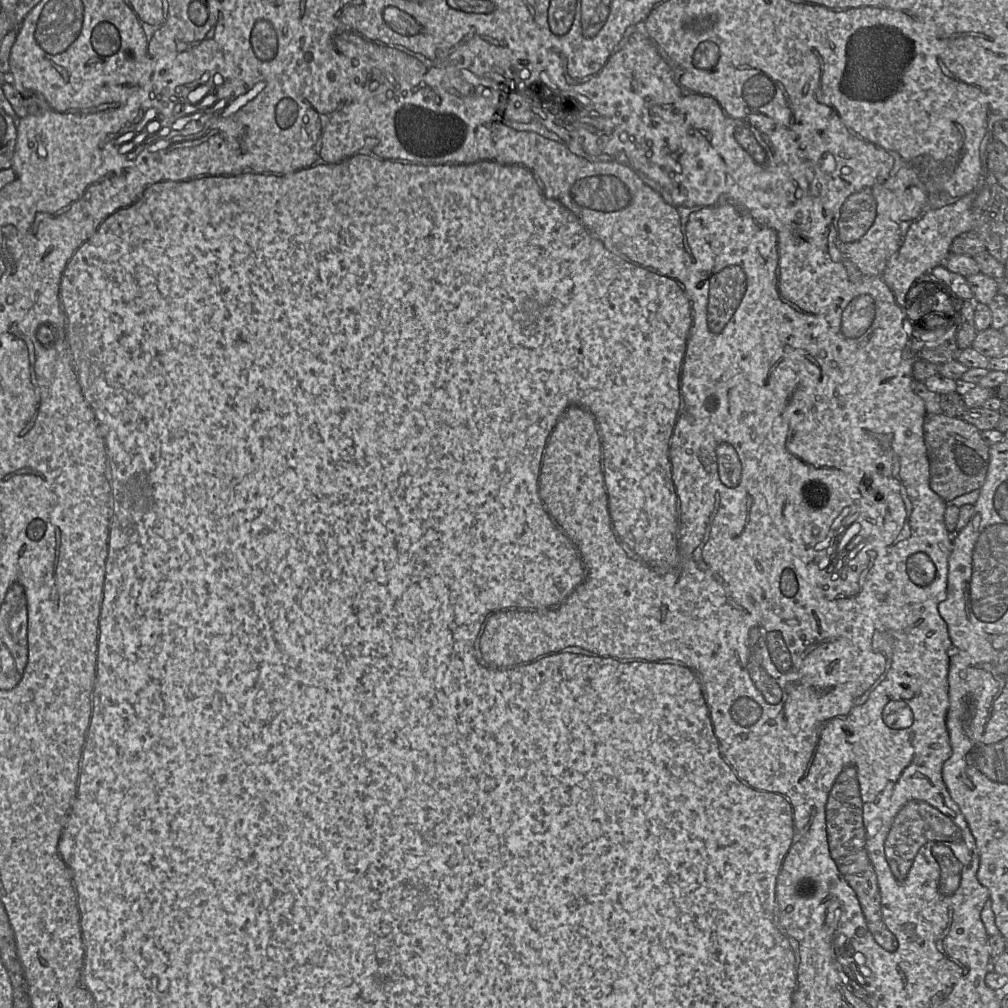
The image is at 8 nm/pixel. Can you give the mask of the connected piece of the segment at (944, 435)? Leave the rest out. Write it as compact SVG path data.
M926 414L923 424L924 442L930 469L930 487L944 501L978 490L984 484L989 466L989 446L973 424L961 417Z

